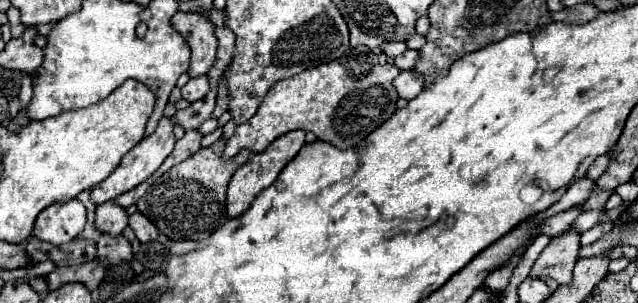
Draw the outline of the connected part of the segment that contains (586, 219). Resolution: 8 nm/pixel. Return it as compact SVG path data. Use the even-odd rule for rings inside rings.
M592 209L592 211L584 211L574 223L572 223L572 227L578 227L580 229L580 233L584 233L586 229L590 229L590 227L594 227L596 223L598 223L598 219L602 217L602 209Z

